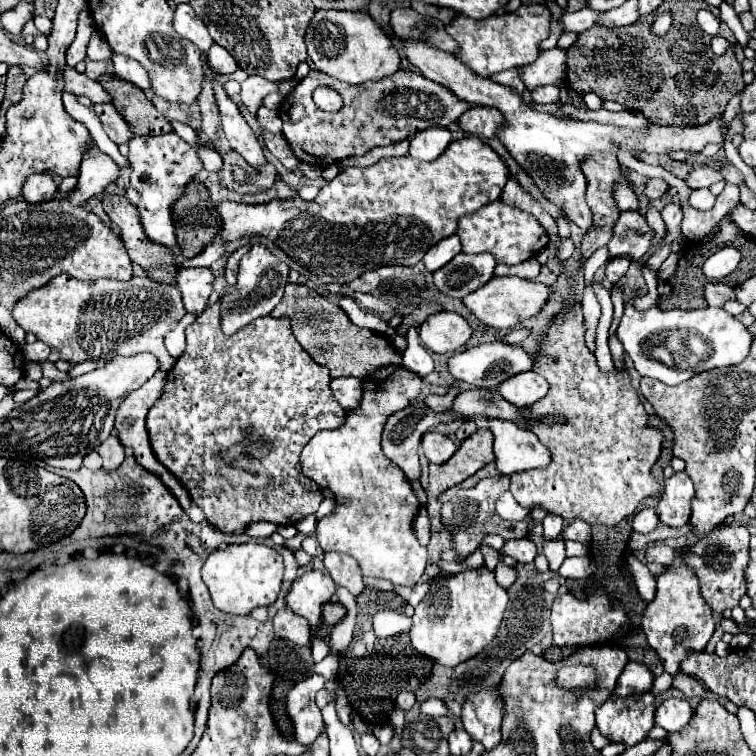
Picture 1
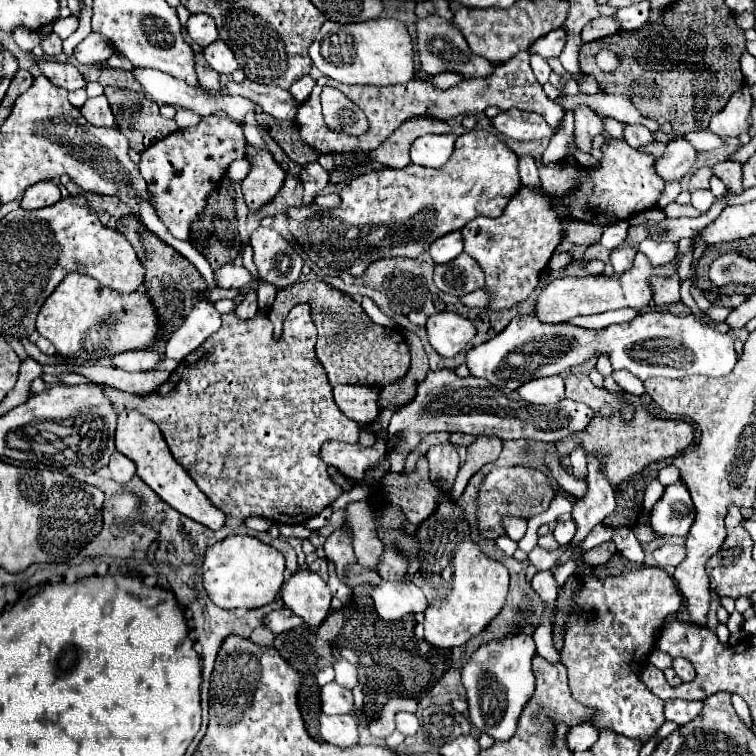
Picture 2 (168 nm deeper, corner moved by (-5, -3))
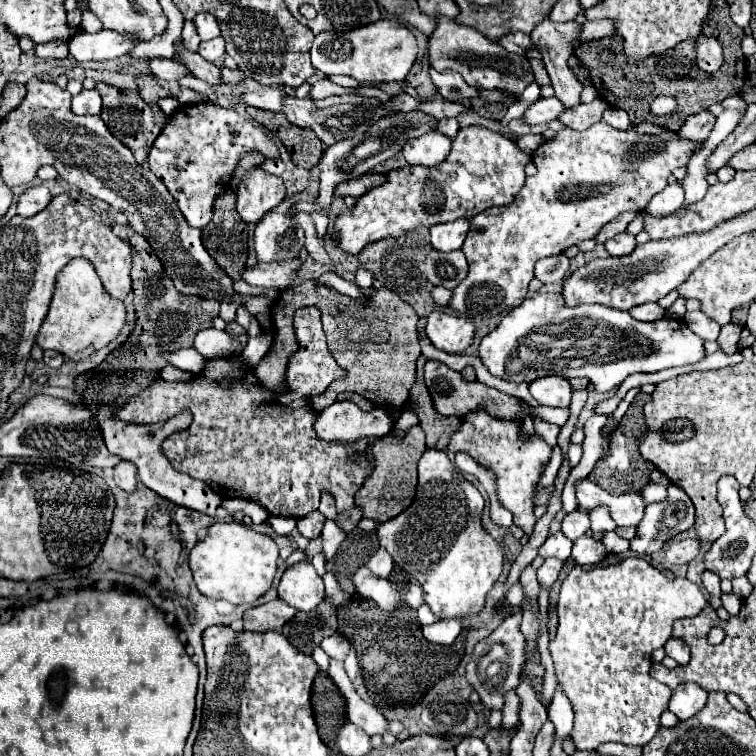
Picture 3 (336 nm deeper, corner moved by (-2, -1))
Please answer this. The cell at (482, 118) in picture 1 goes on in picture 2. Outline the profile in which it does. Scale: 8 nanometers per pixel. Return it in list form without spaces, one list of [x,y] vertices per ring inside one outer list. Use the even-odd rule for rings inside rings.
[[[509,109],[501,111],[497,117],[489,119],[491,127],[495,127],[505,137],[511,137],[515,141],[531,141],[531,139],[551,139],[555,135],[555,129],[537,113]]]

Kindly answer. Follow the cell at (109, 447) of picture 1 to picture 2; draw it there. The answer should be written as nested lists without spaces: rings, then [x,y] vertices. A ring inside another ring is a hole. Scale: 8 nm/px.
[[[117,451],[109,459],[109,469],[111,469],[113,481],[117,481],[121,485],[125,485],[135,475],[135,463],[131,463],[125,455],[121,455]]]

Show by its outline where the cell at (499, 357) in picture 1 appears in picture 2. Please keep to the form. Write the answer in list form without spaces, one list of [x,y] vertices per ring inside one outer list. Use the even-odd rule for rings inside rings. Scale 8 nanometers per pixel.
[[[643,311],[639,313],[633,321],[619,323],[619,325],[609,325],[603,331],[595,329],[579,329],[571,327],[565,323],[557,325],[547,325],[541,321],[535,321],[535,315],[523,315],[515,317],[497,337],[493,337],[487,343],[481,343],[467,351],[467,367],[473,377],[487,379],[493,385],[501,385],[507,389],[517,389],[519,385],[539,379],[539,377],[549,377],[549,375],[563,375],[569,367],[585,363],[591,355],[595,353],[609,353],[613,369],[627,369],[631,371],[637,379],[645,381],[649,377],[667,377],[667,379],[681,379],[687,375],[727,375],[737,363],[737,351],[733,347],[733,337],[729,333],[721,333],[705,323],[701,323],[693,313],[691,315],[673,315],[669,311]]]

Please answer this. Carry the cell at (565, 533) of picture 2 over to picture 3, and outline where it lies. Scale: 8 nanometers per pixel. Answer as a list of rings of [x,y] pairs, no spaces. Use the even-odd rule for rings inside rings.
[[[574,511],[574,513],[566,515],[564,521],[562,521],[562,533],[564,533],[570,541],[576,541],[576,539],[582,537],[588,529],[590,529],[590,517],[588,517],[588,513],[582,513],[582,511]]]

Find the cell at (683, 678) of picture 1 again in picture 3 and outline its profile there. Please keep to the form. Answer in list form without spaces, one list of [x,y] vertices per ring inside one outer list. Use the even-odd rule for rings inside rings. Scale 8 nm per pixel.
[[[670,637],[664,643],[664,651],[666,651],[668,657],[676,659],[678,665],[684,665],[684,663],[690,661],[690,647],[682,639],[678,639],[678,637]]]

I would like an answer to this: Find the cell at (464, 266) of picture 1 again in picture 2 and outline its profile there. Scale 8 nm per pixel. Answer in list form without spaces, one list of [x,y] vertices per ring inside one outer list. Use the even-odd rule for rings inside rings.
[[[461,253],[453,261],[437,265],[433,281],[443,293],[463,297],[479,287],[485,287],[485,273],[473,257]]]

